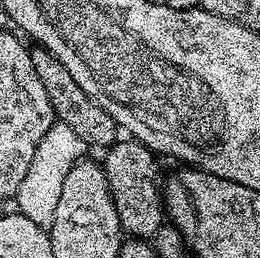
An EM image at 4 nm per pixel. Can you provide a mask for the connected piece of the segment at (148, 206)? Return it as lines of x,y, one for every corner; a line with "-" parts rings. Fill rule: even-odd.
126,138
119,140
109,147
106,151
106,162
104,169
110,195
116,206
116,216
120,220
123,231
127,235
143,240
153,239
155,232
164,224
164,194
154,181
158,178
158,166
154,151
147,149
141,142
135,142
133,139

